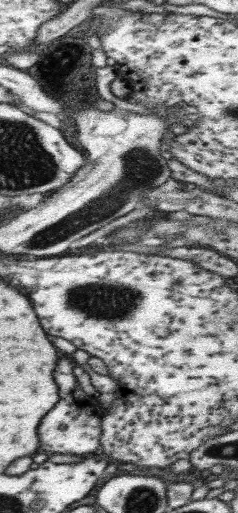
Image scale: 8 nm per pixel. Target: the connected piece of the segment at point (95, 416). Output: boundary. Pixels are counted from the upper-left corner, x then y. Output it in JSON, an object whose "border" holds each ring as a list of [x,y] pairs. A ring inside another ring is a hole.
{"border":[[[61,356],[55,364],[53,370],[53,380],[59,388],[59,400],[57,406],[47,412],[47,416],[41,418],[37,426],[37,438],[39,438],[39,450],[48,455],[52,454],[71,454],[85,457],[93,455],[97,446],[100,445],[99,437],[101,436],[101,408],[97,399],[87,396],[81,391],[79,383],[75,379],[71,370],[74,365],[69,359]]]}

